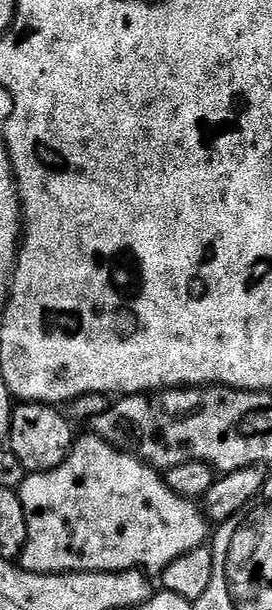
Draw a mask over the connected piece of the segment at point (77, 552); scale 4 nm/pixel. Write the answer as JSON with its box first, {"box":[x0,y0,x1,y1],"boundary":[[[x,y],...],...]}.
{"box":[17,434,209,575],"boundary":[[[80,434],[71,447],[69,457],[57,469],[28,474],[17,492],[27,526],[21,566],[38,575],[72,571],[137,571],[163,572],[177,557],[189,549],[204,546],[209,539],[209,520],[198,502],[182,499],[169,489],[166,478],[156,468],[119,451],[100,435]]]}

